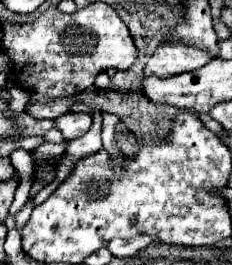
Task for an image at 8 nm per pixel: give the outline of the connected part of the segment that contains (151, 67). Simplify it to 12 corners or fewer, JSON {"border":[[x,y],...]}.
{"border":[[164,42],[144,76],[170,78],[210,62],[210,54],[184,42]]}

